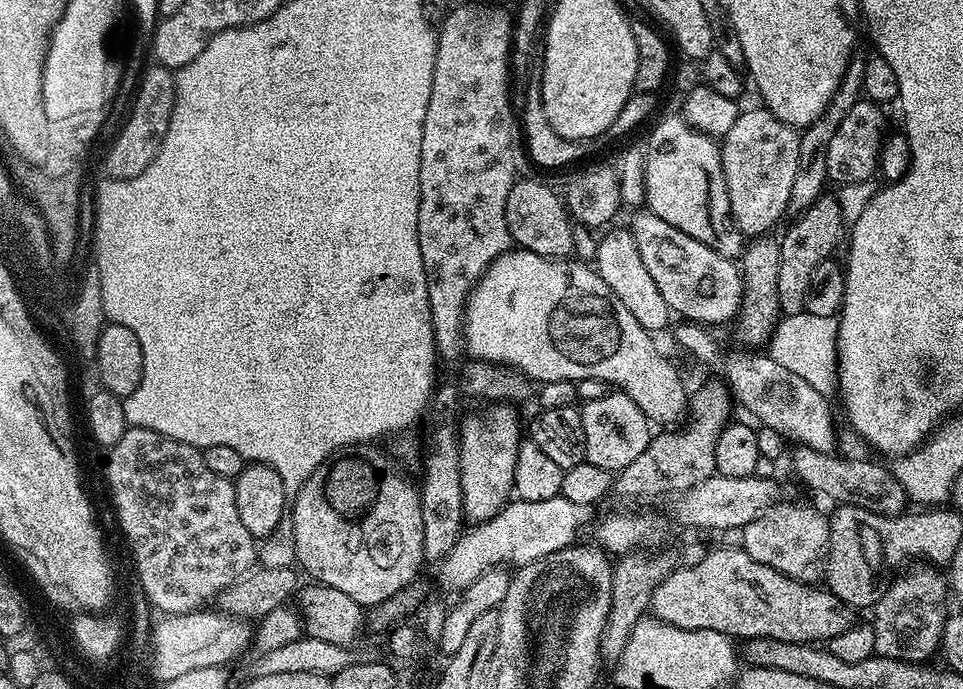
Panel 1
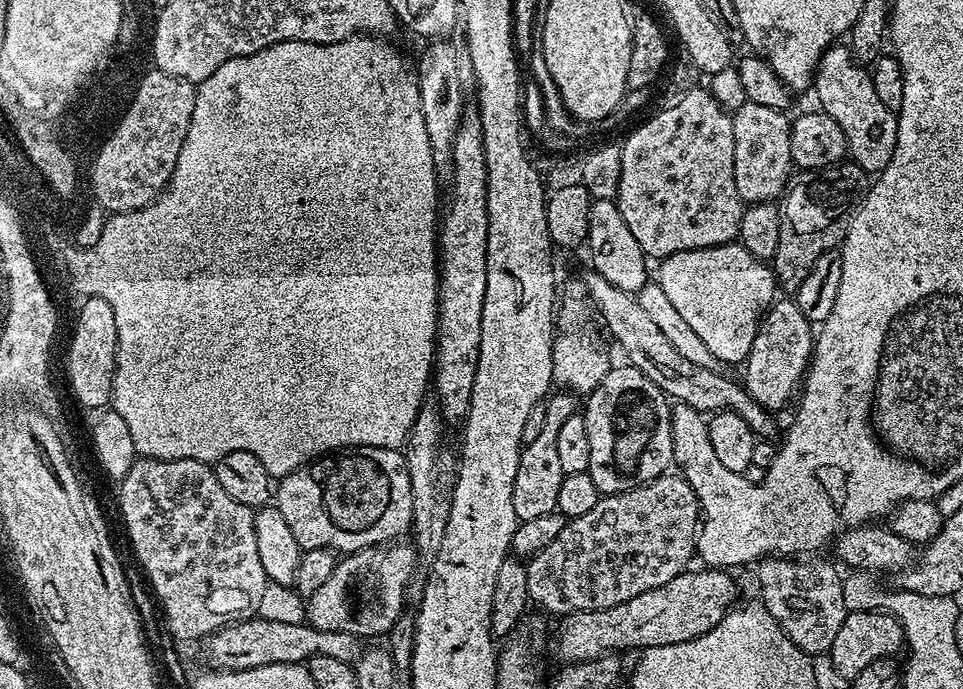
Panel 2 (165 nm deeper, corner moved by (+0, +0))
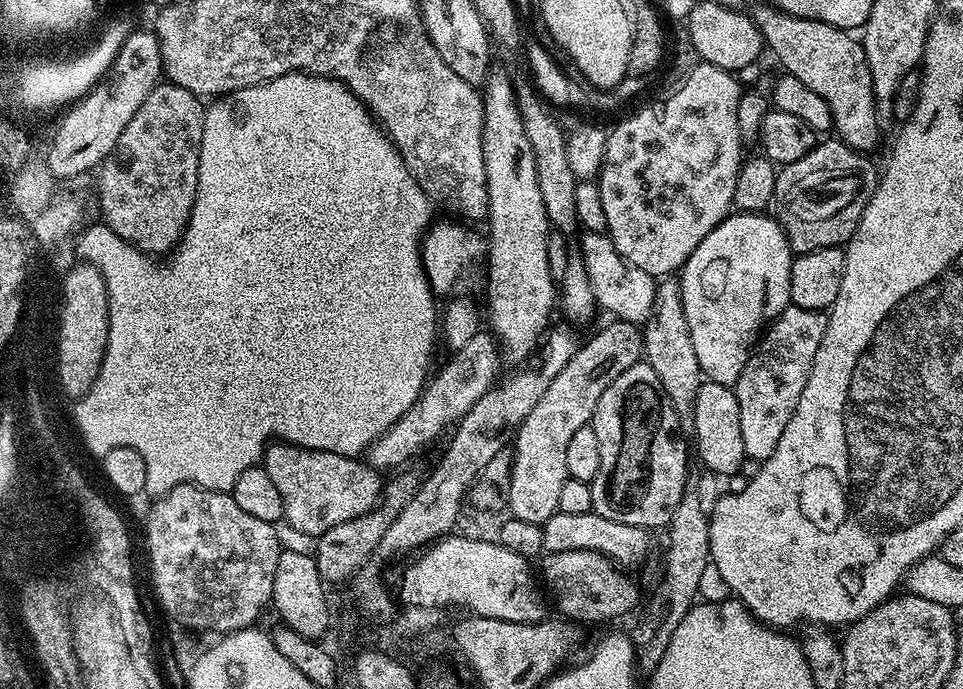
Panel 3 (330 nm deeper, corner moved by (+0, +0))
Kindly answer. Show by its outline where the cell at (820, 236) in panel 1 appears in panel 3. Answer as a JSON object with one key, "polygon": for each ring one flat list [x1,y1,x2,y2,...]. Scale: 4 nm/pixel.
{"polygon":[[824,142,817,143,816,147,810,150,810,154,806,154,806,158,802,158,793,164,783,165,783,167,777,171,774,208,777,208,777,210,780,211,780,213,778,213,778,219,781,226,784,228,784,233,788,239,788,244,792,247,793,253,799,254,801,252,813,252,814,250,822,250,823,248,838,248,847,245,848,239,850,239,850,237,856,232,858,222,862,218,862,214,866,210,866,206,870,202,870,198,876,192,876,185,878,183,878,168,876,172,875,166,868,161,871,159,869,159,867,155,852,151,851,148,845,148,843,146,835,147,836,148,831,148,830,145,824,144]]}

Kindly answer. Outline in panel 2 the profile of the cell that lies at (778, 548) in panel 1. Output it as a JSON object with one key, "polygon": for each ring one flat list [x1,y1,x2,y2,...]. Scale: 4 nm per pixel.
{"polygon":[[765,558,755,565,754,571,760,579,759,599,764,609,782,626,790,642,816,658,819,652,831,653,834,637,848,611,842,602,844,582,841,573,836,573,837,565,812,559,816,558]]}

